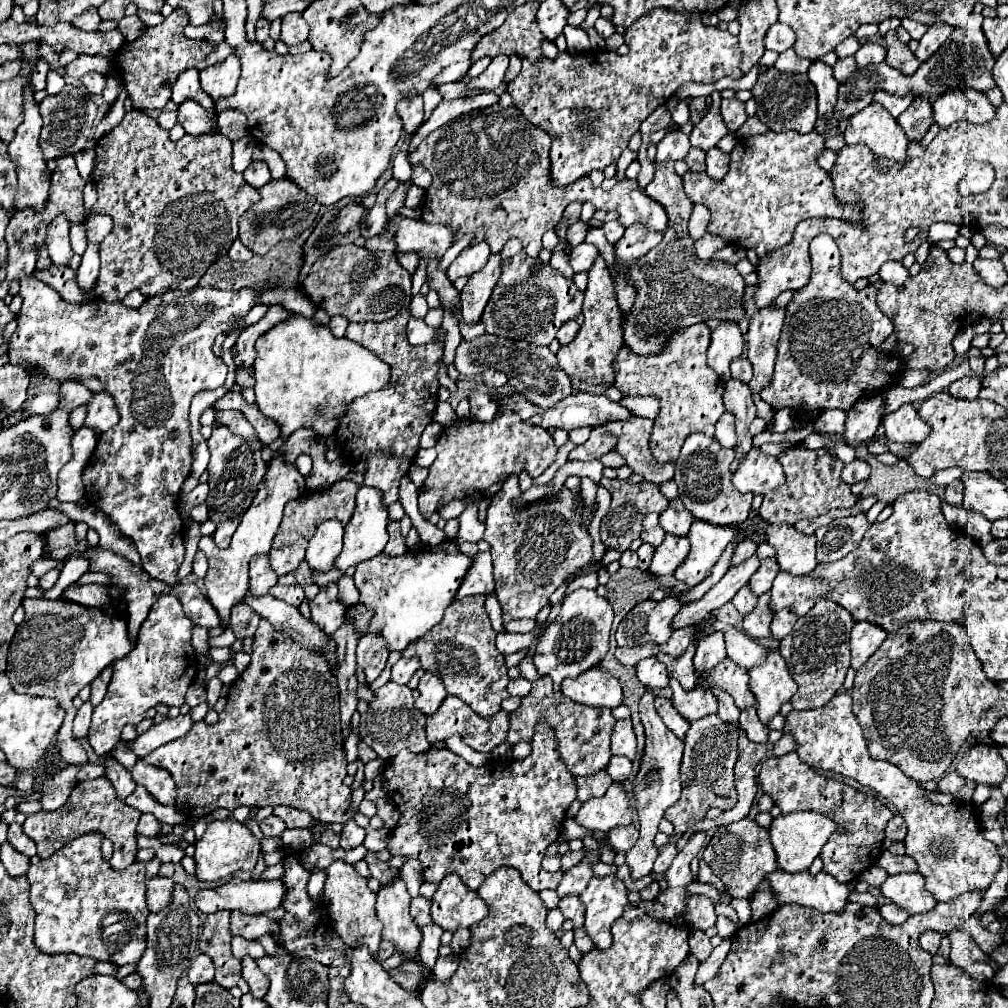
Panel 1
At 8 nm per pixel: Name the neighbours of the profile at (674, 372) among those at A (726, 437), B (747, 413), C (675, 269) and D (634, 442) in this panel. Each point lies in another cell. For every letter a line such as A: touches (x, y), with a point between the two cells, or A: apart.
A: touches (716, 423)
B: touches (722, 397)
C: touches (663, 342)
D: touches (649, 450)

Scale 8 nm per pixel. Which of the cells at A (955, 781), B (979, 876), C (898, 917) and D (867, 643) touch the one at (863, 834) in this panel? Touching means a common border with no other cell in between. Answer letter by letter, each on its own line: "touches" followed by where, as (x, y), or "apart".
A: apart
B: touches (804, 762)
C: apart
D: apart

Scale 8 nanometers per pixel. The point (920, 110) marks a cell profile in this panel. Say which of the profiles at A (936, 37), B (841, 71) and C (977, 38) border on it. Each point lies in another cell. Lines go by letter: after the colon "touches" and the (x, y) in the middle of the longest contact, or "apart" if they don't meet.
A: apart
B: apart
C: touches (925, 97)

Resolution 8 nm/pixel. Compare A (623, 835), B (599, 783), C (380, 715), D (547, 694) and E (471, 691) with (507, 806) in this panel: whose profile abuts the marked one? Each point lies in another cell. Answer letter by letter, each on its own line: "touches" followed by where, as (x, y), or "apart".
A: apart
B: touches (576, 787)
C: touches (408, 750)
D: touches (556, 746)
E: apart

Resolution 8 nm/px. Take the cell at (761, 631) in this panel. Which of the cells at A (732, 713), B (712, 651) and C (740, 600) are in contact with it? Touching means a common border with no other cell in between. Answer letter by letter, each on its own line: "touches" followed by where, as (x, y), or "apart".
A: apart
B: apart
C: touches (754, 606)

